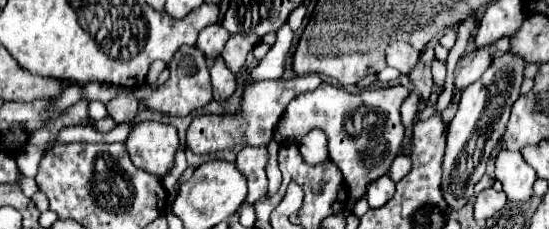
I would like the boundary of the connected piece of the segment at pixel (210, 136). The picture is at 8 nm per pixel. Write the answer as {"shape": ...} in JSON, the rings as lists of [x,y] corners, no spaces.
{"shape":[[[303,75],[293,77],[287,81],[259,81],[245,89],[241,111],[235,115],[201,115],[195,117],[187,129],[187,147],[201,155],[201,153],[217,153],[235,145],[249,145],[249,147],[265,147],[273,139],[275,123],[285,113],[287,105],[301,93],[313,91],[319,87],[319,75]]]}

